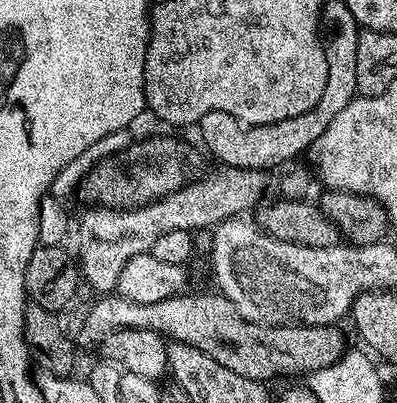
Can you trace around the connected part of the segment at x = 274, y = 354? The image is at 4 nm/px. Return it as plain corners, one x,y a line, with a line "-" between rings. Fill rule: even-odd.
220,292
201,293
198,297
182,295
163,299
159,303
135,303
125,297
101,295
89,309
81,330
75,333
78,346
100,346
107,335
120,329
146,329
166,339
182,341
185,345
211,355
215,363
223,363
243,379
269,383
276,373
297,377
300,373
312,375
323,367
331,367
346,352
347,344
341,338
336,324
331,325
260,325
248,321

